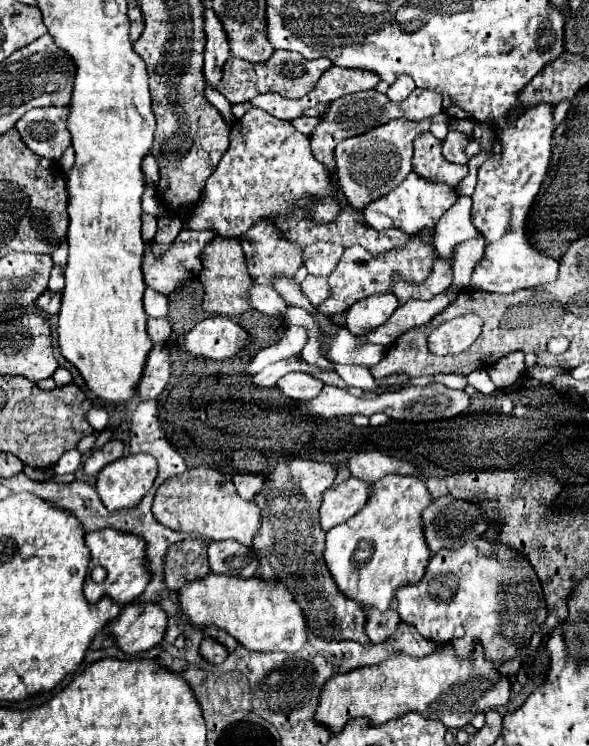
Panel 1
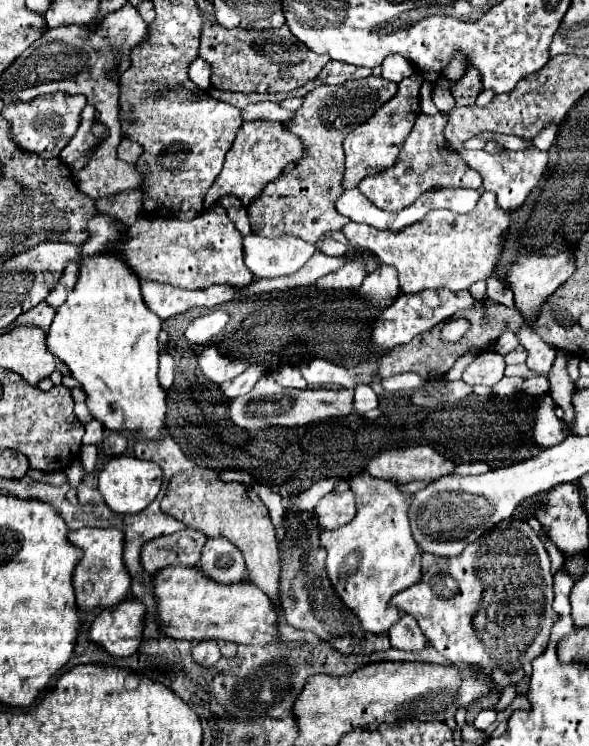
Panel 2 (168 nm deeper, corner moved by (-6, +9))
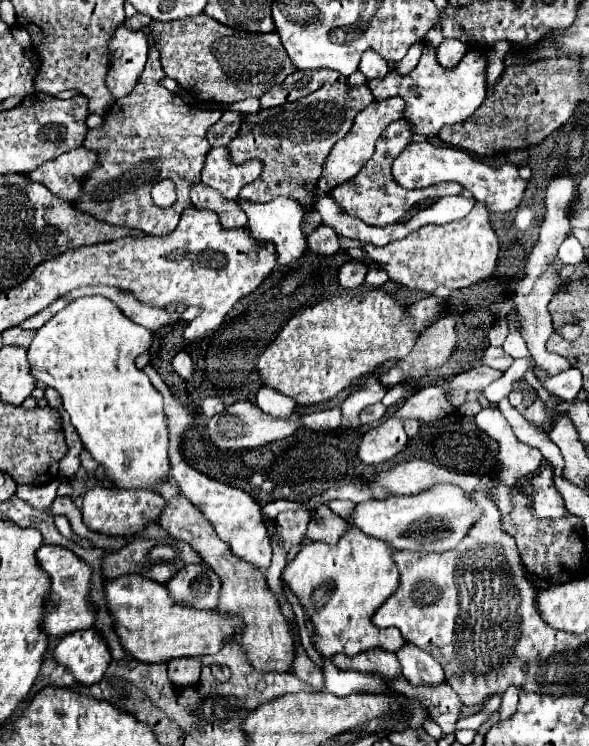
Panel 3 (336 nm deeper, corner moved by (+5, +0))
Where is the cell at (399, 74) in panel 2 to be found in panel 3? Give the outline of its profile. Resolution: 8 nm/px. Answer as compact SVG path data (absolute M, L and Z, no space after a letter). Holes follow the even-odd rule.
M364 52L364 56L360 58L360 68L358 68L368 80L374 78L382 78L388 72L388 62L378 54L378 52Z

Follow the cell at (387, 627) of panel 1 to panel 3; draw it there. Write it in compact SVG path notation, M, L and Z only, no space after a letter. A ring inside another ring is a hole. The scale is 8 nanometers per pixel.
M404 644L400 652L396 652L404 678L414 686L440 686L446 682L442 666L428 654L416 648L414 644Z

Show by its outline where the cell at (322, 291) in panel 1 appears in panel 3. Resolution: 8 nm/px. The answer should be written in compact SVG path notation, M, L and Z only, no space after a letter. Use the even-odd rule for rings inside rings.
M348 262L340 268L338 280L342 288L356 288L364 284L364 276L368 272L368 266L364 262Z

